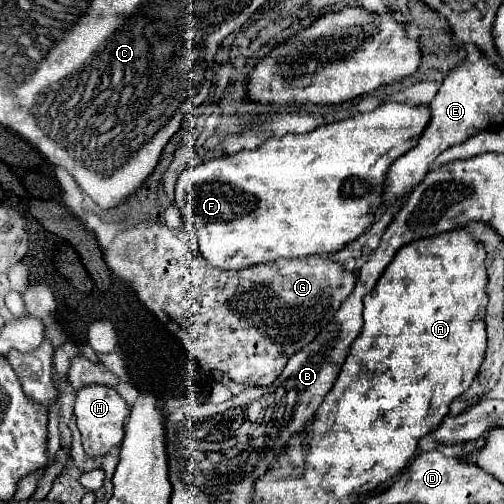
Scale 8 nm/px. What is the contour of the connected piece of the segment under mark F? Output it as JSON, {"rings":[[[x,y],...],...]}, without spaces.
{"rings":[[[387,101],[371,113],[321,125],[303,135],[271,137],[259,149],[243,149],[231,157],[217,157],[199,167],[185,169],[175,187],[175,207],[181,211],[187,227],[197,231],[205,259],[219,269],[241,269],[281,257],[341,251],[371,227],[375,211],[383,205],[381,197],[391,163],[417,145],[429,117],[429,105]]]}

